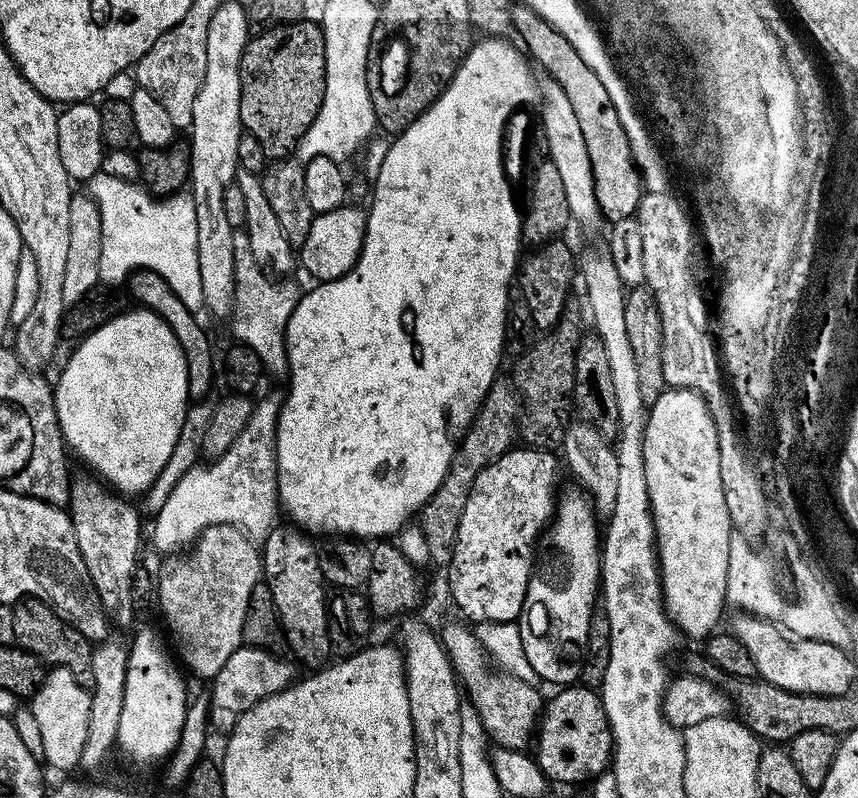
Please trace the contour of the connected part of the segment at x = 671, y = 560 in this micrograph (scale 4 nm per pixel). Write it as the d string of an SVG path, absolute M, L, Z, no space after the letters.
M674 388L665 390L656 402L648 409L648 421L645 424L644 454L646 468L646 483L649 491L649 504L652 507L653 526L656 528L656 559L660 562L660 589L664 592L664 610L672 623L681 633L688 636L707 637L712 628L720 620L722 606L725 607L727 594L727 567L730 559L730 542L734 531L730 520L730 511L726 508L726 496L723 493L721 467L719 465L718 430L714 426L714 418L706 406L706 402L696 392L689 388Z

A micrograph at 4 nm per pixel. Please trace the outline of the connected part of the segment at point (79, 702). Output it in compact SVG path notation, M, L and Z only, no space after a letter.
M53 667L47 673L42 686L30 698L32 720L40 735L40 748L48 760L75 765L82 754L90 726L91 695L89 689L79 684L77 673L70 668Z

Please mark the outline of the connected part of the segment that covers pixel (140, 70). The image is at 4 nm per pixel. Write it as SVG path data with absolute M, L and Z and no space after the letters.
M173 30L158 37L154 46L150 46L150 50L146 50L146 54L142 54L142 58L136 61L134 77L139 87L149 91L169 111L176 130L188 130L192 127L194 98L198 98L201 77L198 75L196 60L188 49L187 38L178 33Z

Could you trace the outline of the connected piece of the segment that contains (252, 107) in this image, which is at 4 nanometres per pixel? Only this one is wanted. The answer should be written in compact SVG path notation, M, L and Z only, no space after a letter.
M298 20L257 31L252 44L246 45L238 56L236 116L241 127L256 138L268 160L287 159L297 149L325 97L325 54L308 45L308 40L321 39L321 25Z

